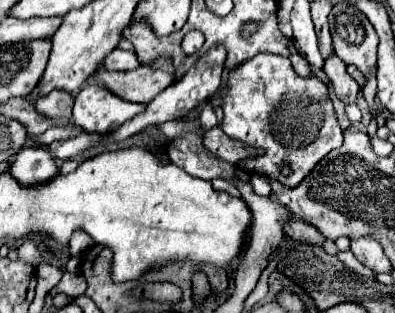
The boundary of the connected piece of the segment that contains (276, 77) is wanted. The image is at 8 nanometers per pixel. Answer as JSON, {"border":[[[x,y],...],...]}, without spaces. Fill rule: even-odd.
{"border":[[[258,54],[252,60],[242,62],[236,70],[232,70],[228,76],[228,92],[224,96],[222,110],[224,110],[224,128],[222,128],[224,134],[228,134],[232,140],[240,140],[248,146],[264,148],[264,156],[244,160],[238,166],[248,172],[254,172],[254,174],[280,178],[280,182],[284,186],[300,184],[330,150],[336,150],[342,146],[342,128],[338,126],[336,112],[334,112],[332,100],[328,96],[326,84],[318,76],[308,76],[308,78],[298,76],[292,70],[290,60],[284,56]],[[284,164],[290,166],[290,170],[292,170],[290,176],[282,174]]]}

